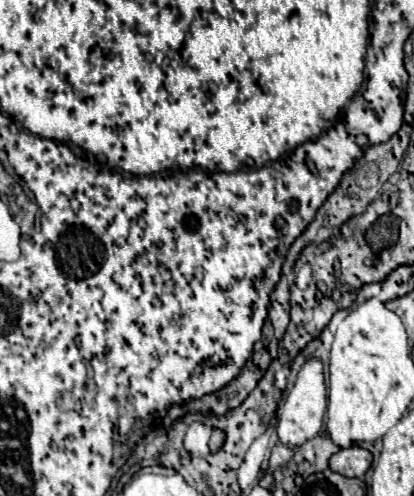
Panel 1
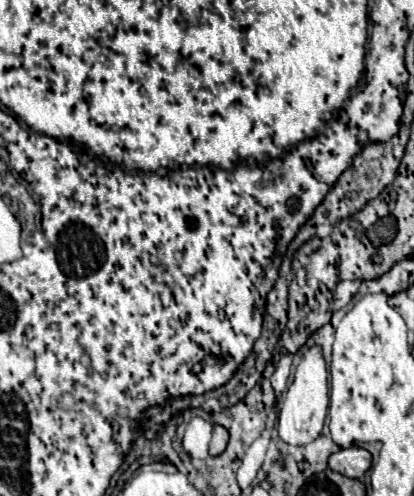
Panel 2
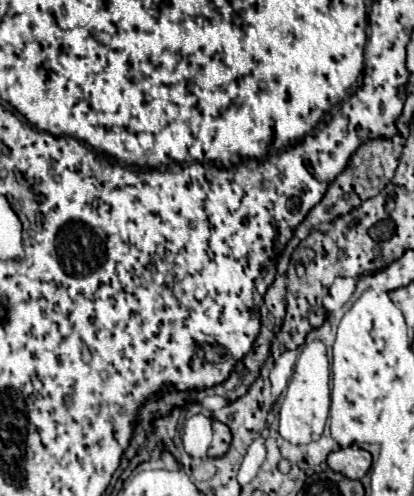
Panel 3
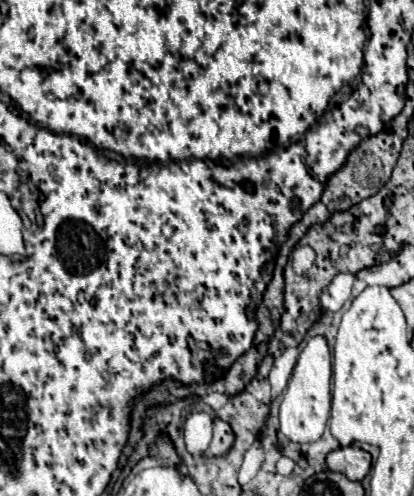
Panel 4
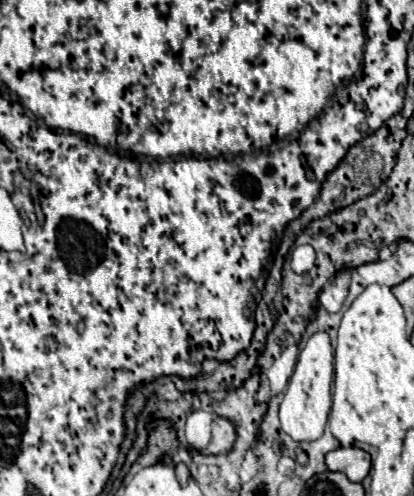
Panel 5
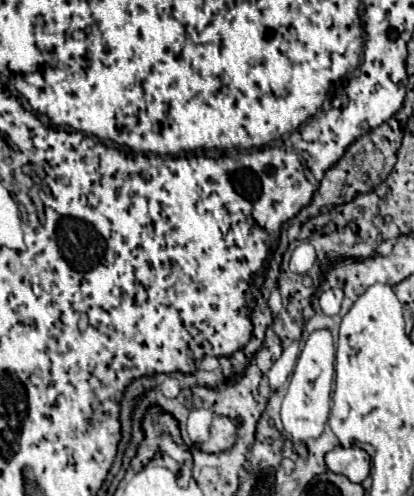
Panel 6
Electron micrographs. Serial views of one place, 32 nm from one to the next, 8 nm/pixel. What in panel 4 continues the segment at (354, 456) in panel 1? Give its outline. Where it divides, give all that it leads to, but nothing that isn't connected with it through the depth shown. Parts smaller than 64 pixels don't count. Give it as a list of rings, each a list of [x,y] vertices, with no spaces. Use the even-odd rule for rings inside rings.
[[[358,446],[338,448],[326,456],[326,464],[334,472],[342,472],[348,480],[362,480],[370,470],[370,454]]]

